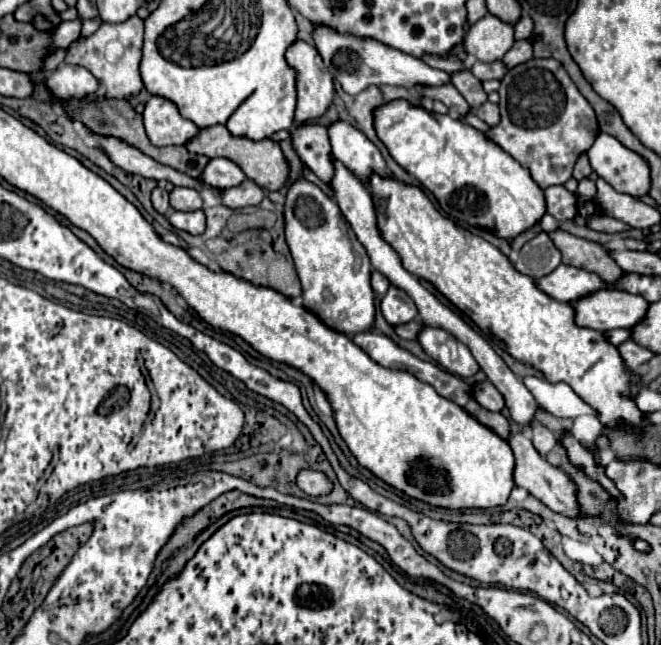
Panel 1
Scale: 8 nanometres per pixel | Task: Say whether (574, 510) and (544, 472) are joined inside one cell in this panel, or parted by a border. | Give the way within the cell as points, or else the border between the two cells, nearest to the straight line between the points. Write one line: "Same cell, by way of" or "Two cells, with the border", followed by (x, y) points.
Same cell, by way of (562, 491)

